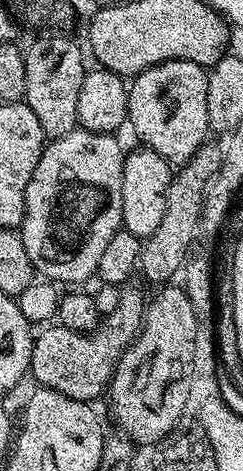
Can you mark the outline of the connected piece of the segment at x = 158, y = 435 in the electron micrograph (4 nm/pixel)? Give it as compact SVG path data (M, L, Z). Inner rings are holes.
M168 284L157 290L160 291L153 298L151 295L147 303L139 334L117 360L106 391L107 397L112 397L112 414L121 426L117 427L125 438L136 444L162 441L170 428L183 418L189 395L188 374L195 336L193 304L179 284Z

